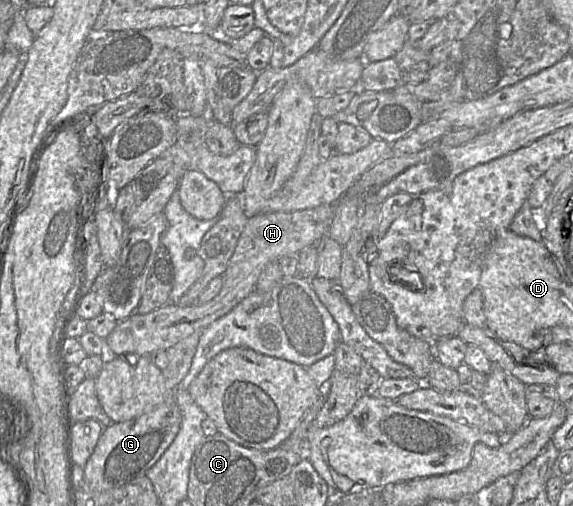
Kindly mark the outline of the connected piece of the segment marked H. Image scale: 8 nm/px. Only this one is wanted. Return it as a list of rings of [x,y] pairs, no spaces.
[[[323,204],[294,212],[259,213],[249,217],[222,276],[223,286],[216,297],[205,304],[180,306],[167,303],[147,314],[134,312],[130,317],[119,321],[105,338],[108,354],[117,357],[127,354],[143,356],[158,350],[167,351],[194,332],[203,331],[254,291],[262,270],[269,262],[280,260],[284,256],[297,255],[304,248],[316,245],[327,234],[334,213],[335,204]]]

